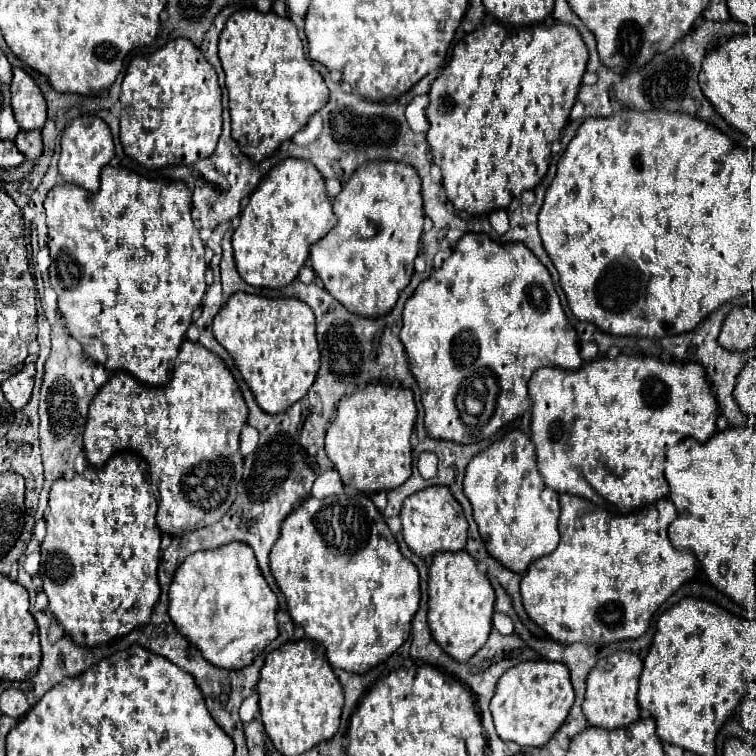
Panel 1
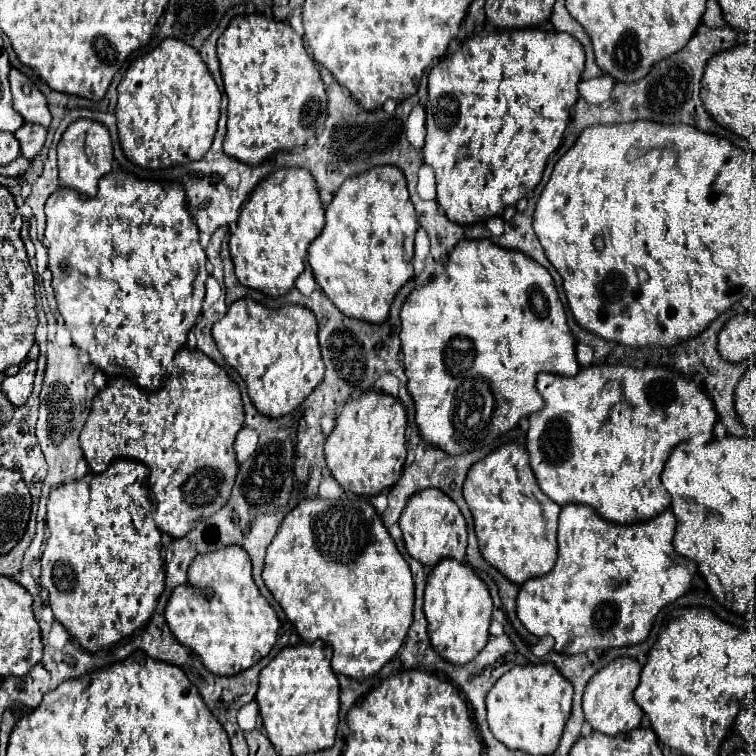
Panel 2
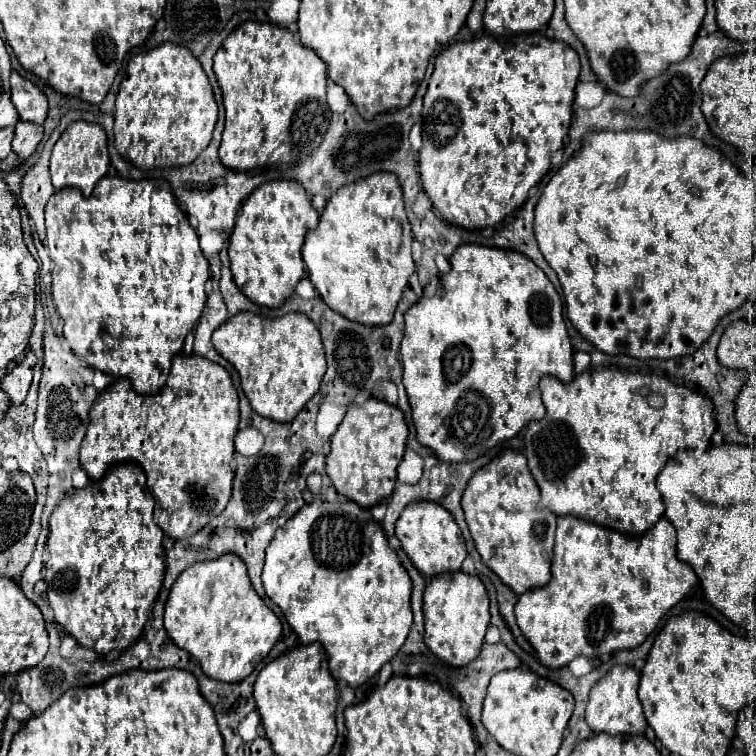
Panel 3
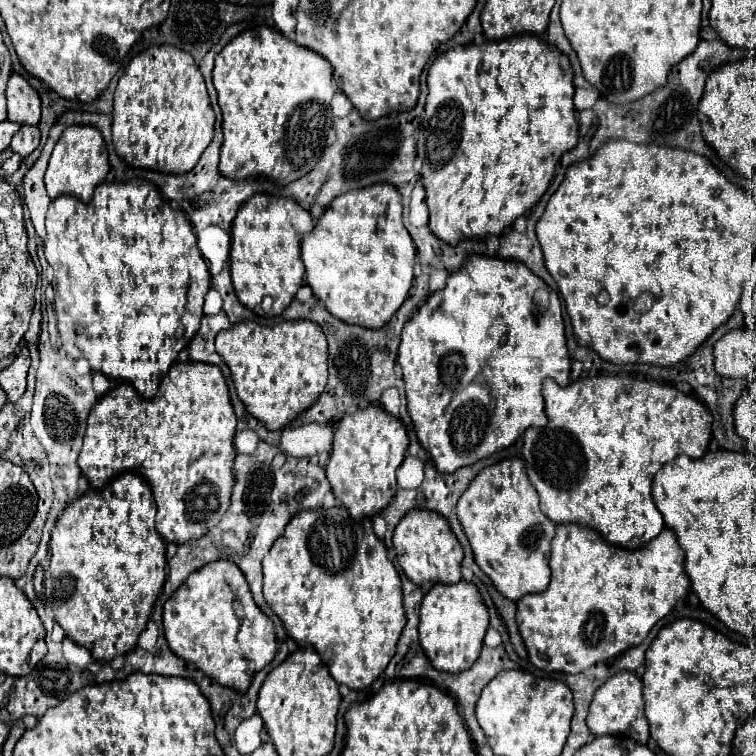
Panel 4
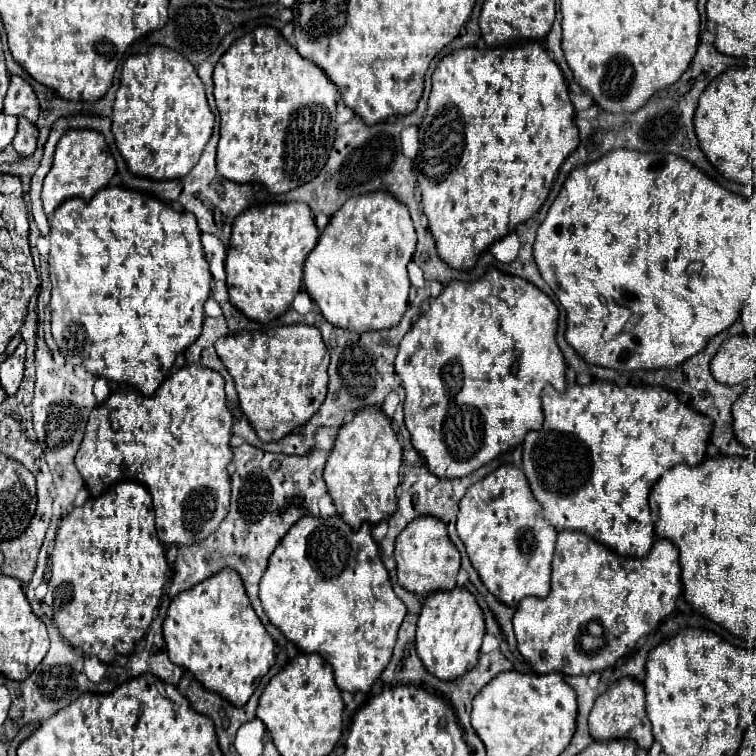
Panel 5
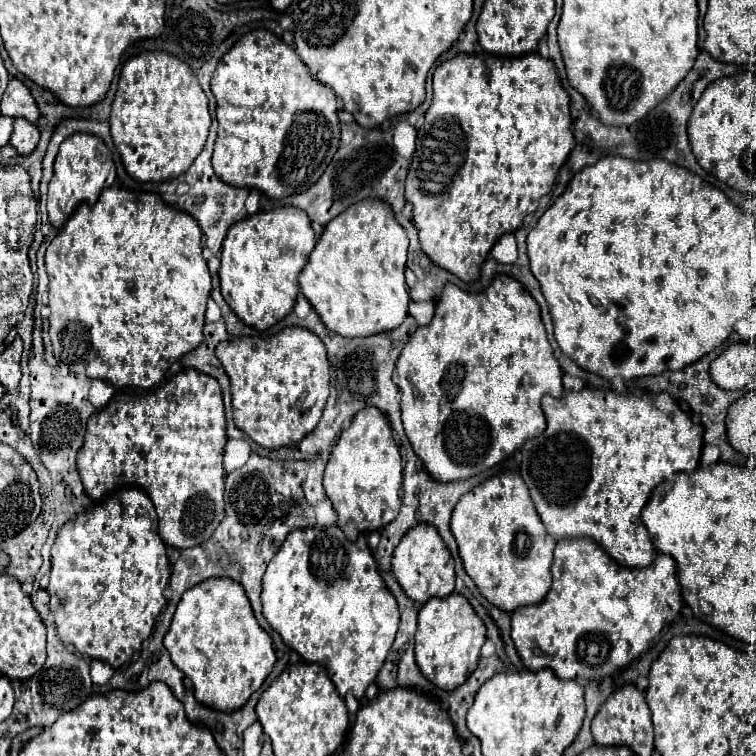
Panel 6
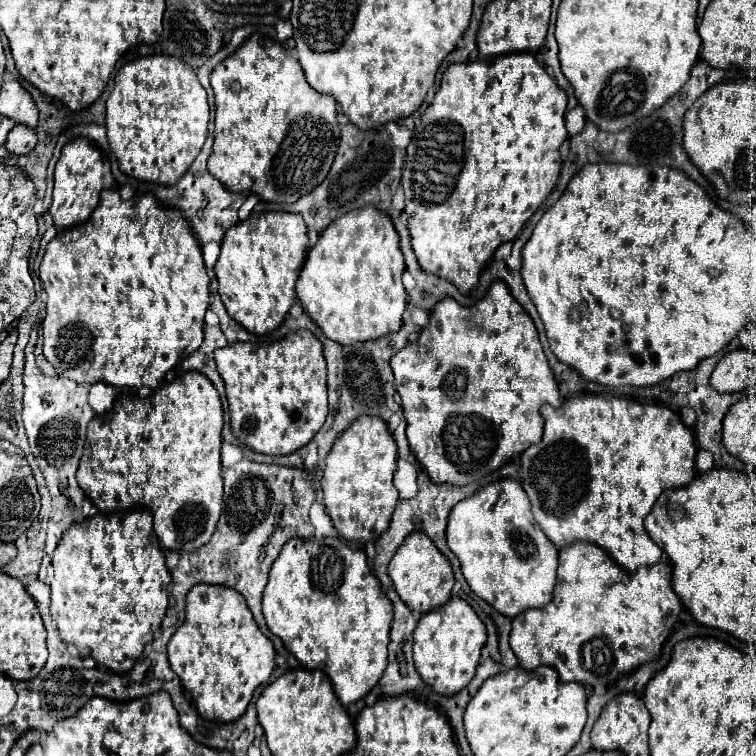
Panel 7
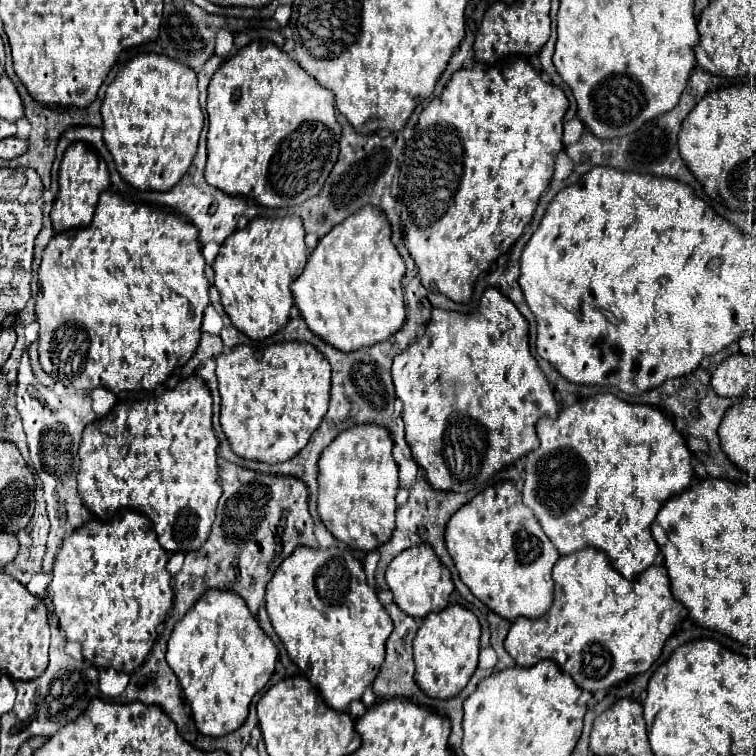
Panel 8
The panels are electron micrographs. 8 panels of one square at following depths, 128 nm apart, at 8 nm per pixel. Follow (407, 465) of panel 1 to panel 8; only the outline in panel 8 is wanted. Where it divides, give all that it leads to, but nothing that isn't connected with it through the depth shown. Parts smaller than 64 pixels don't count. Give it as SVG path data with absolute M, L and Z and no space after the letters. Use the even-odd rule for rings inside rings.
M352 426L336 436L318 460L318 516L328 532L352 550L370 552L394 532L398 466L392 458L392 438L384 426Z

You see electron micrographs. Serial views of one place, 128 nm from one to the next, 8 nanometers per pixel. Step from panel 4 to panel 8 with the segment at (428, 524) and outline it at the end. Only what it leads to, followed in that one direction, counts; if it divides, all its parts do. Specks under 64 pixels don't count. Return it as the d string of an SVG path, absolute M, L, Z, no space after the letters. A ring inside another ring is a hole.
M428 544L412 546L396 556L386 570L386 584L394 594L394 602L402 612L412 618L424 618L430 612L440 612L448 606L448 598L454 592L454 582L444 564L440 564L438 556L428 548Z

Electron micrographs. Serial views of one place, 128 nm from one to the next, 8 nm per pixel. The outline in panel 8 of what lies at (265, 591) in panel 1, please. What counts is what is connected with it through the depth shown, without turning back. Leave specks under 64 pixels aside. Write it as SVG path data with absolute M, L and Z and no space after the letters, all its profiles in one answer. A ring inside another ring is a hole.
M208 590L174 626L166 660L192 708L198 732L220 736L230 734L246 720L252 696L266 686L274 672L278 650L240 596Z

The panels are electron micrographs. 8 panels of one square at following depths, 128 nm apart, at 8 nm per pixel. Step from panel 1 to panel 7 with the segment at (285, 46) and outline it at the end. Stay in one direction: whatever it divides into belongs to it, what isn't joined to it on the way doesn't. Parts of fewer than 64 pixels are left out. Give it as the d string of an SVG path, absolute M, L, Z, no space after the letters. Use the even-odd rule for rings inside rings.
M254 34L212 70L210 84L216 100L216 128L208 170L220 184L224 184L224 188L230 192L256 194L264 202L292 204L312 192L326 178L340 140L340 126L336 122L338 104L334 96L324 96L308 84L300 62L290 50L272 38Z

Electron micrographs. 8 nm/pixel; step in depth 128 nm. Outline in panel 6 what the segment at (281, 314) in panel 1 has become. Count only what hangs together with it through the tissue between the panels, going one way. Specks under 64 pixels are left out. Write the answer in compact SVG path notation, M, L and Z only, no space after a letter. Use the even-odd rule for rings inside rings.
M284 328L272 338L240 336L218 344L216 356L230 378L234 424L262 448L288 448L308 436L326 406L330 366L322 340L306 328Z

